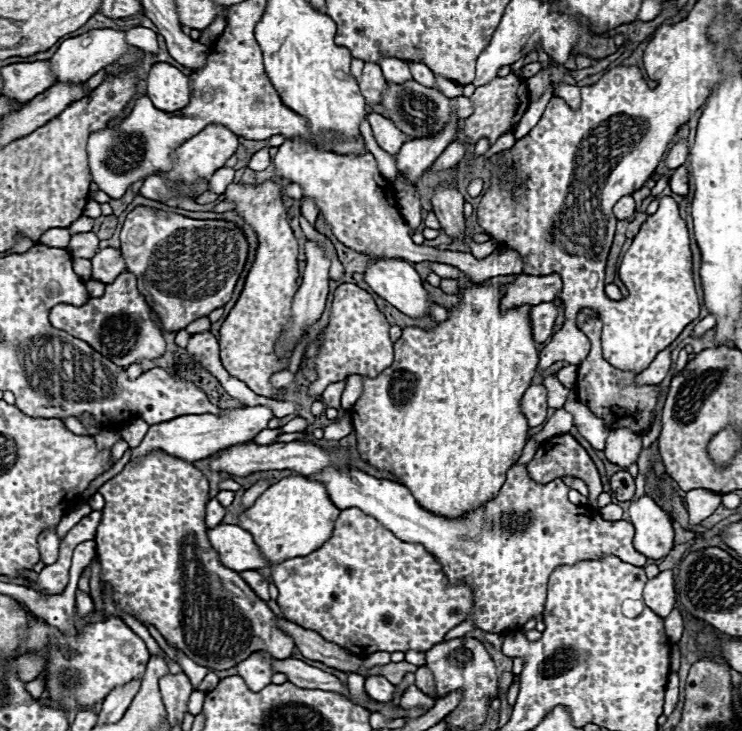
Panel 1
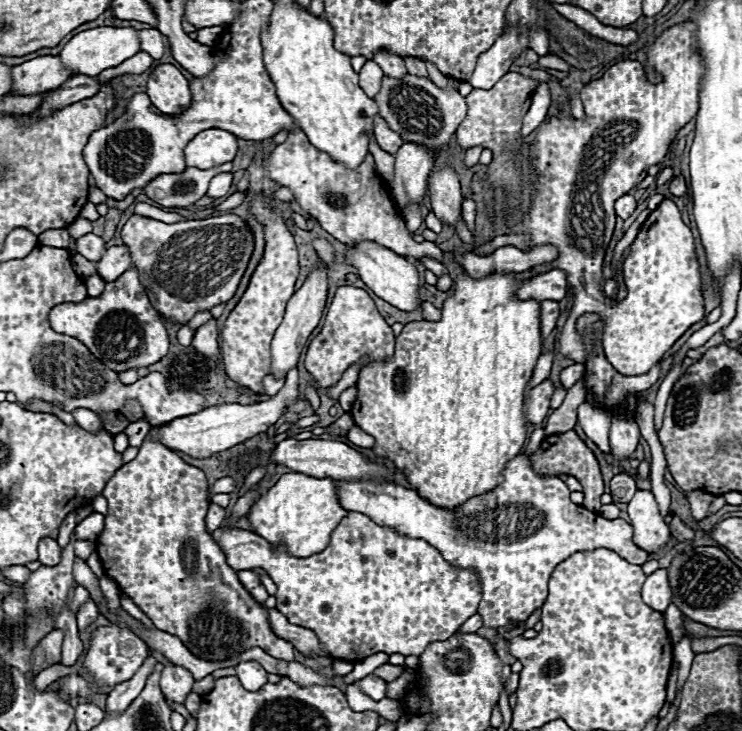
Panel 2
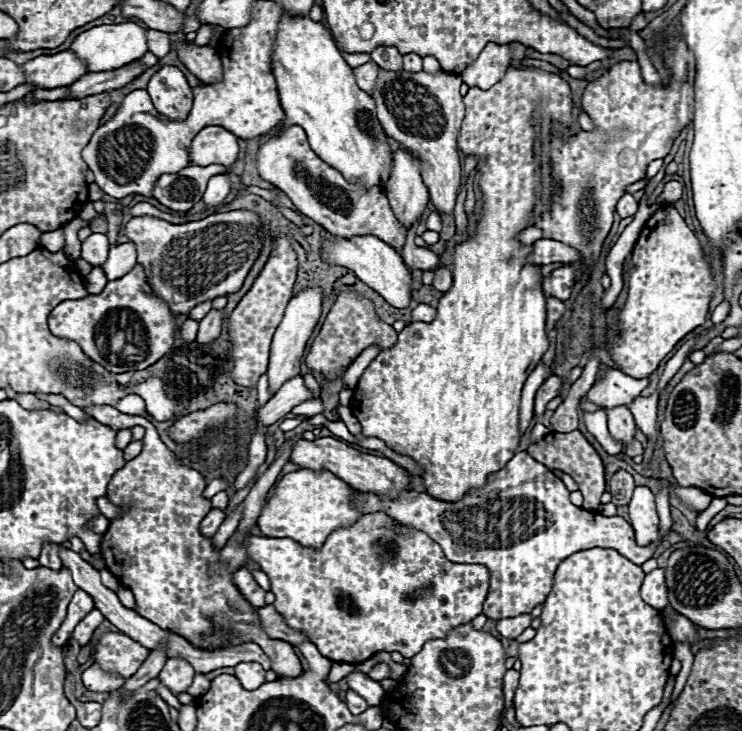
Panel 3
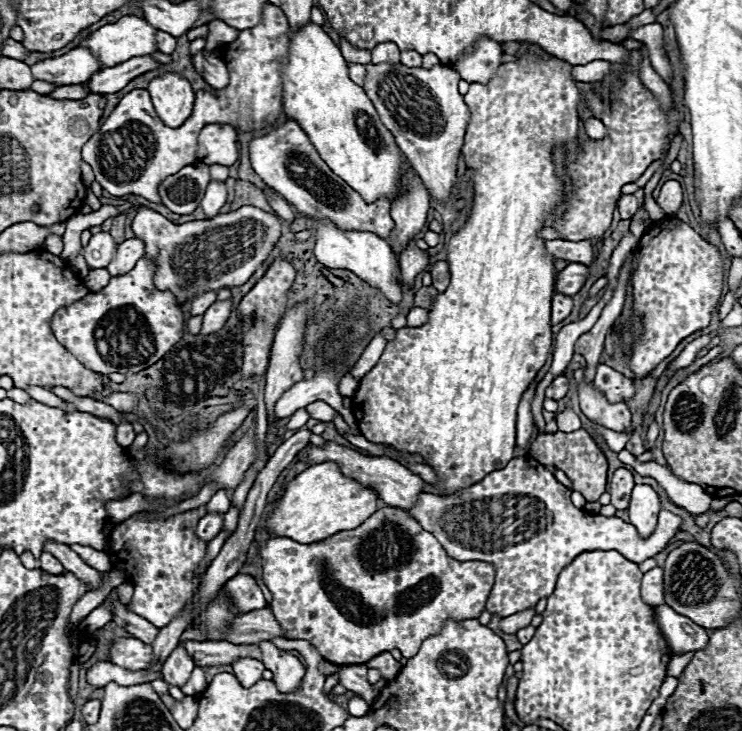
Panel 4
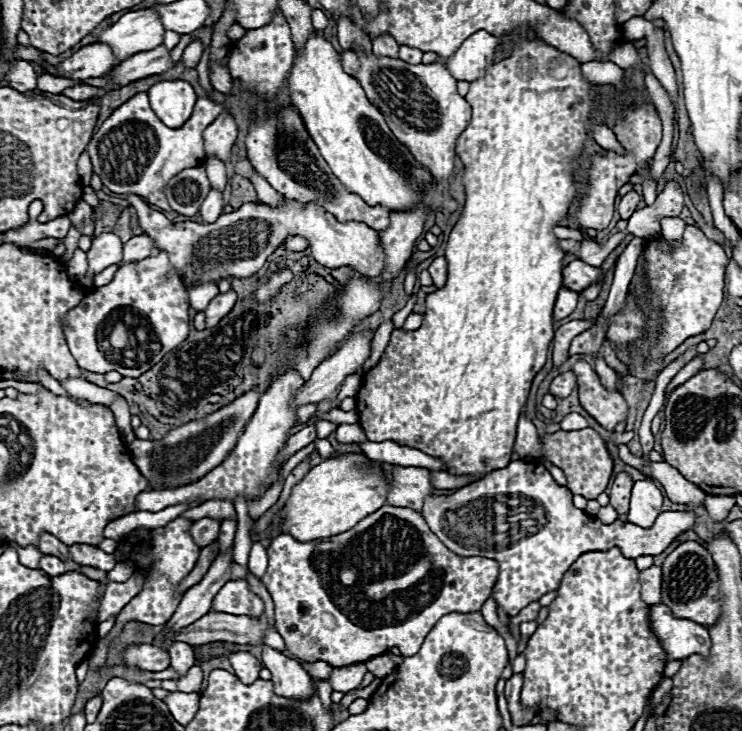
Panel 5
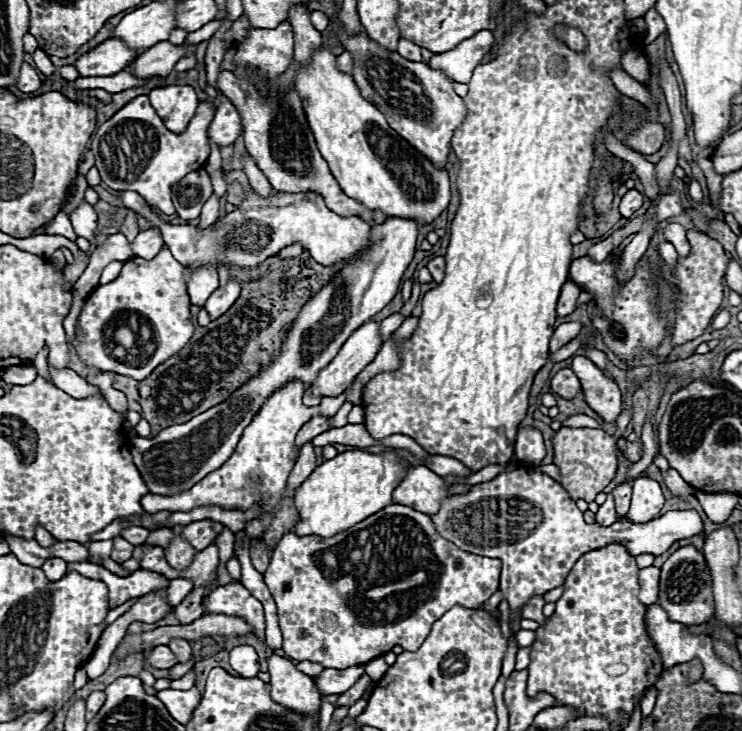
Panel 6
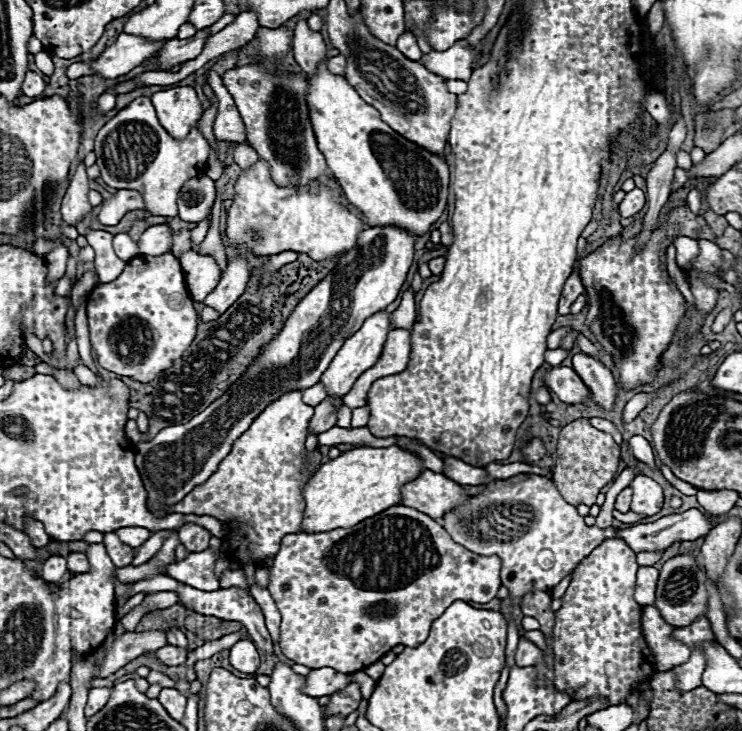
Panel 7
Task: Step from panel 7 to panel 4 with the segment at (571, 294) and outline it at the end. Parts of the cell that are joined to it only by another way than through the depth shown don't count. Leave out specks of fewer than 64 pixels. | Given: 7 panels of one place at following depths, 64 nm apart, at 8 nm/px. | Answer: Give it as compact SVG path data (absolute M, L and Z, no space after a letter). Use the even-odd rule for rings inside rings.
M554 294L554 298L552 298L552 324L562 322L570 314L570 310L572 310L572 298Z

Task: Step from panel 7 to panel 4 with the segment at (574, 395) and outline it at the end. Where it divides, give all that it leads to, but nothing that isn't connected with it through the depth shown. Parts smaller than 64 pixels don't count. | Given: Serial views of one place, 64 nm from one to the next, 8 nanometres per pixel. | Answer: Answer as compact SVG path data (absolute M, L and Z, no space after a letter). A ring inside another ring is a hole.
M558 376L552 380L552 384L546 388L546 398L552 398L552 400L560 400L564 398L568 392L568 378L566 376Z

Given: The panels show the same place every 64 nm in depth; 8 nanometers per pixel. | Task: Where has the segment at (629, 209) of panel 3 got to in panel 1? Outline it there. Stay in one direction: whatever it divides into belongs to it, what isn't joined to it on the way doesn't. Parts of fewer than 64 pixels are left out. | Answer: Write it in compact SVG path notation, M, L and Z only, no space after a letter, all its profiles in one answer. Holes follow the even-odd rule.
M622 196L616 202L616 206L614 206L614 214L616 214L618 220L632 218L634 216L634 210L636 210L636 206L634 206L634 198L632 196Z

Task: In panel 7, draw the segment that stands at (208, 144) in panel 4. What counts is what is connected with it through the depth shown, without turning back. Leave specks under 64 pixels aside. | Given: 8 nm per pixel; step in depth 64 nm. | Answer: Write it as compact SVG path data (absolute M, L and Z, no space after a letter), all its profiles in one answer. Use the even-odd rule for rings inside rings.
M214 70L208 72L208 84L212 86L218 98L218 114L214 120L214 136L220 142L244 142L244 122L238 114L238 108L228 96L228 90L222 86L220 76L212 76Z

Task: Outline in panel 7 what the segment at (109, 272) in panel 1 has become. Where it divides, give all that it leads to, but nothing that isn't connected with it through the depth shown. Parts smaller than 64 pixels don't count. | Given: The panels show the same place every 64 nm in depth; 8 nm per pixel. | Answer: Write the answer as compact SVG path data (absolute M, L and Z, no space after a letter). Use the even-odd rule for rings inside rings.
M168 224L146 228L138 240L140 256L160 256L160 252L168 252L172 246L170 236L172 236L172 230Z

